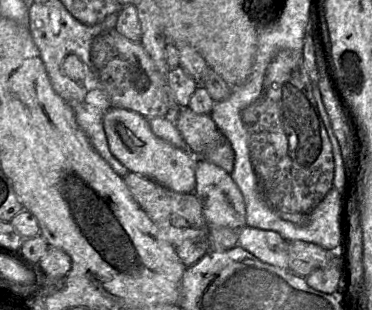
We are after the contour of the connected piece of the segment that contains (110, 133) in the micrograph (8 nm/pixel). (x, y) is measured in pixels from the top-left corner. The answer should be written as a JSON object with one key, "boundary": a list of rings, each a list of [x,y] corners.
{"boundary":[[[111,107],[104,115],[103,125],[112,155],[129,172],[152,179],[174,192],[194,192],[197,156],[157,137],[150,128],[149,119],[132,110]]]}

